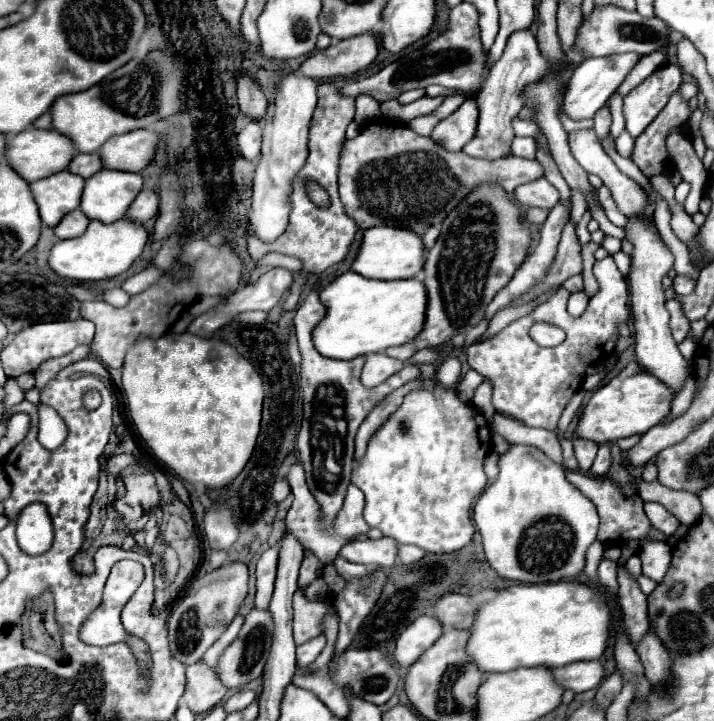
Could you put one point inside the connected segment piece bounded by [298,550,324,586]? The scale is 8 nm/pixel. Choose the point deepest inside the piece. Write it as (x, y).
(311, 568)

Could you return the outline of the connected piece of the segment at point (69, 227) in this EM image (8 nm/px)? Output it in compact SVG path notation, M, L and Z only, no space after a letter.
M76 210L76 214L74 214L74 212L68 212L68 214L54 226L54 232L56 232L56 236L58 236L60 240L64 240L64 238L74 238L74 236L80 236L80 234L86 230L88 222L90 222L90 220L88 220L80 210Z

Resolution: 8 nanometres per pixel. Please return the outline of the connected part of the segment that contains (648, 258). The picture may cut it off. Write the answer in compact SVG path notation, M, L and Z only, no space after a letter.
M630 218L626 226L626 236L634 244L632 252L632 270L630 270L630 306L632 306L632 320L634 320L634 346L636 346L636 362L642 370L662 380L670 392L676 396L682 392L684 382L688 378L688 360L678 352L678 346L668 328L668 310L664 308L664 288L662 278L670 270L674 256L666 248L666 244L650 230L642 220Z

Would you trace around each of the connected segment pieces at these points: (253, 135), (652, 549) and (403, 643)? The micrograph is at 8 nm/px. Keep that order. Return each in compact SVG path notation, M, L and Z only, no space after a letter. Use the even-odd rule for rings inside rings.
M250 120L236 138L238 138L240 152L248 160L256 160L260 156L260 144L262 144L262 122Z
M644 542L640 552L642 560L642 574L652 578L656 584L660 584L668 572L670 558L672 558L672 548L666 542Z
M420 616L416 618L396 640L394 646L394 662L400 668L408 668L412 662L418 660L418 656L428 650L442 634L442 626L432 616Z

